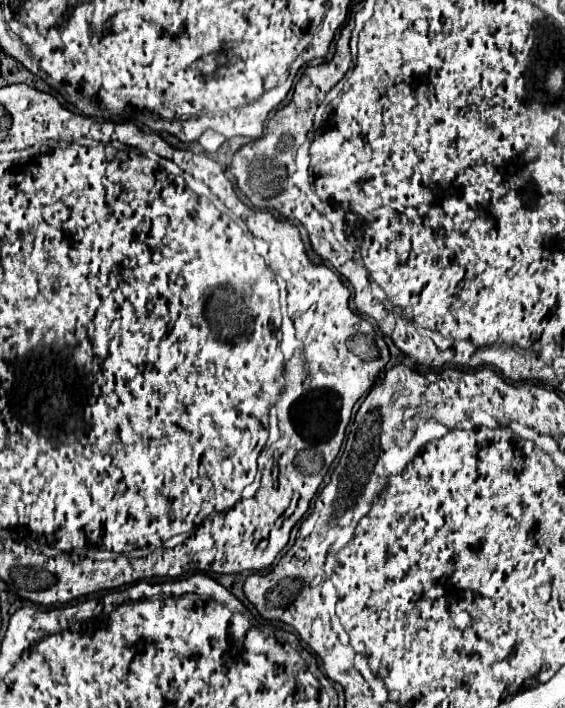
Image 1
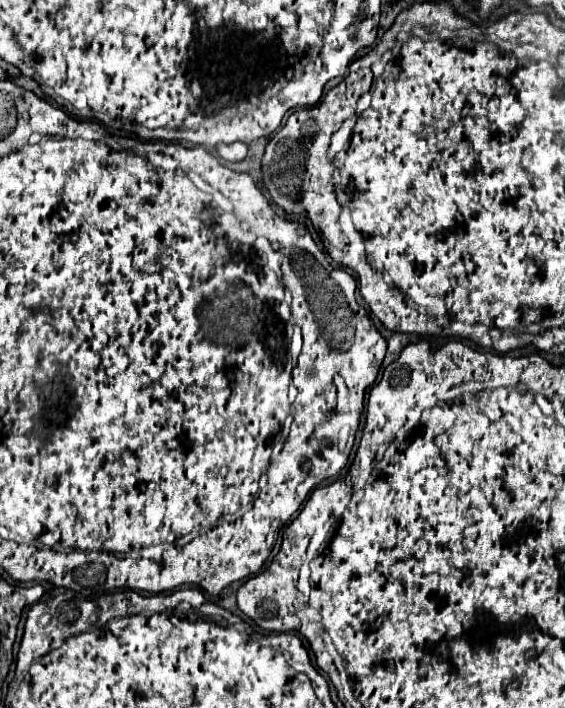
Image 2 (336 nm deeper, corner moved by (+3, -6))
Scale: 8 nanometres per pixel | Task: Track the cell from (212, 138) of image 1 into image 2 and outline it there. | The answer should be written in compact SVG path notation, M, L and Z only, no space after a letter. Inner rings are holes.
M232 142L232 144L218 144L216 150L218 150L218 154L224 160L228 160L228 162L240 162L240 160L244 160L248 146L244 142Z

